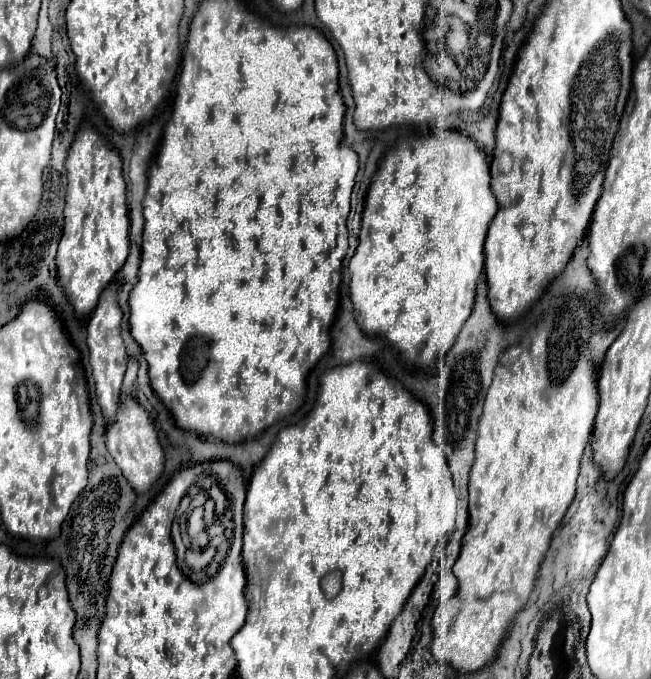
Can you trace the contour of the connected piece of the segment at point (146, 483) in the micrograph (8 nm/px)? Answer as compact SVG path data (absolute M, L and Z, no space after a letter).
M132 394L122 396L118 402L116 420L112 424L108 424L108 428L106 428L106 448L108 448L108 454L114 458L114 462L120 466L124 478L130 482L130 486L136 492L146 492L156 482L156 478L162 474L164 450L162 450L162 446L158 442L158 434L152 426L150 412L146 408L142 408L138 398Z

